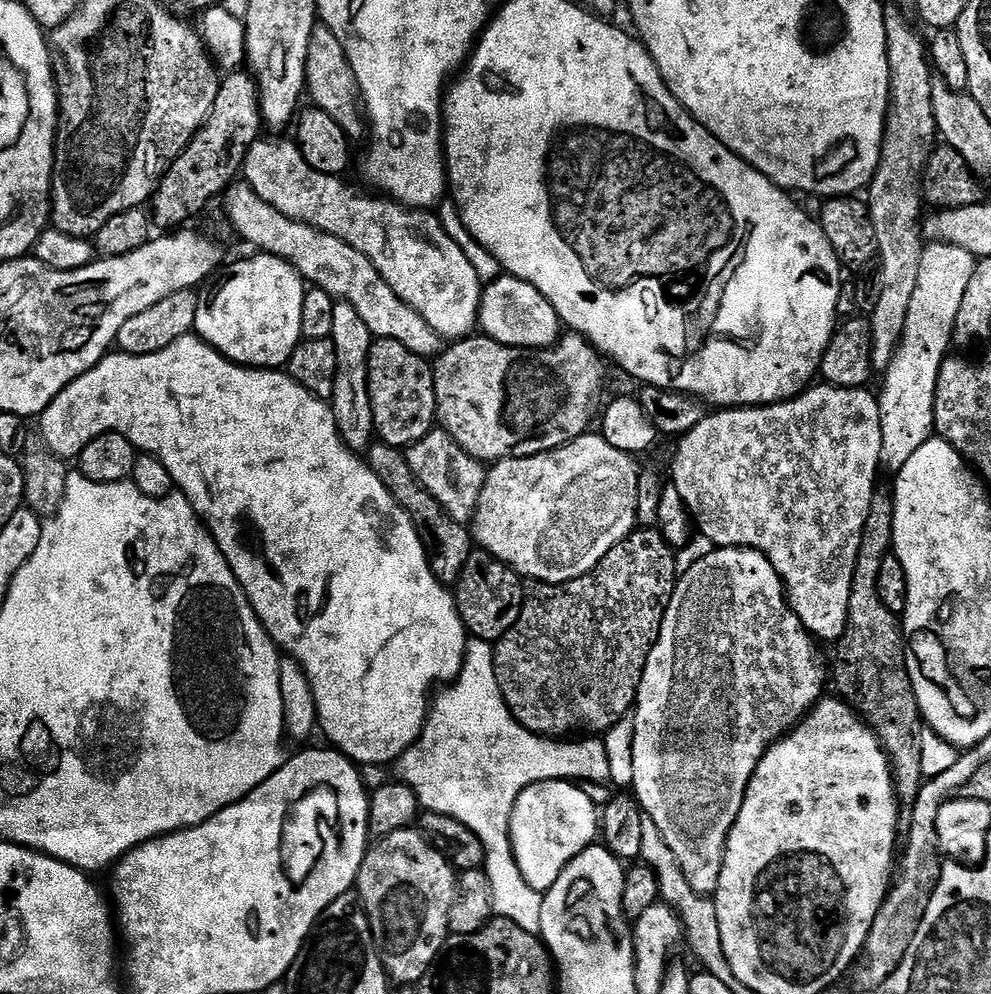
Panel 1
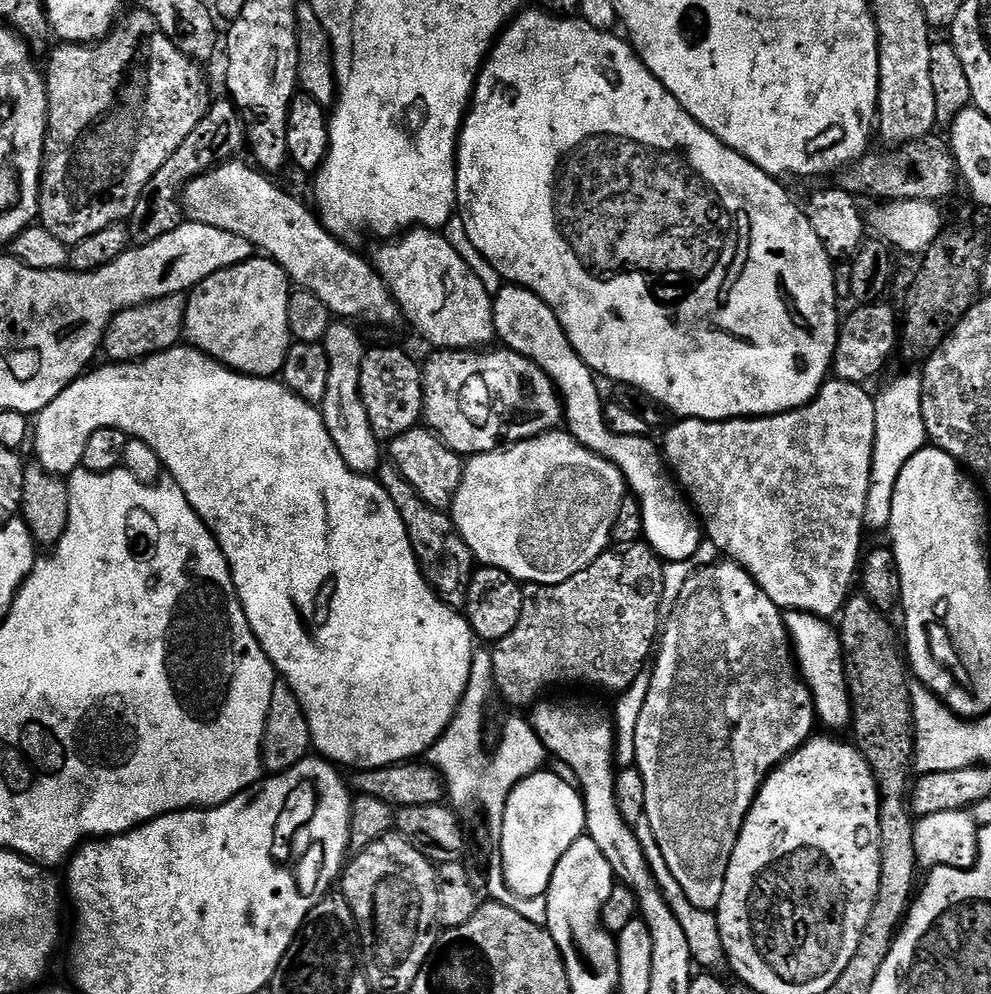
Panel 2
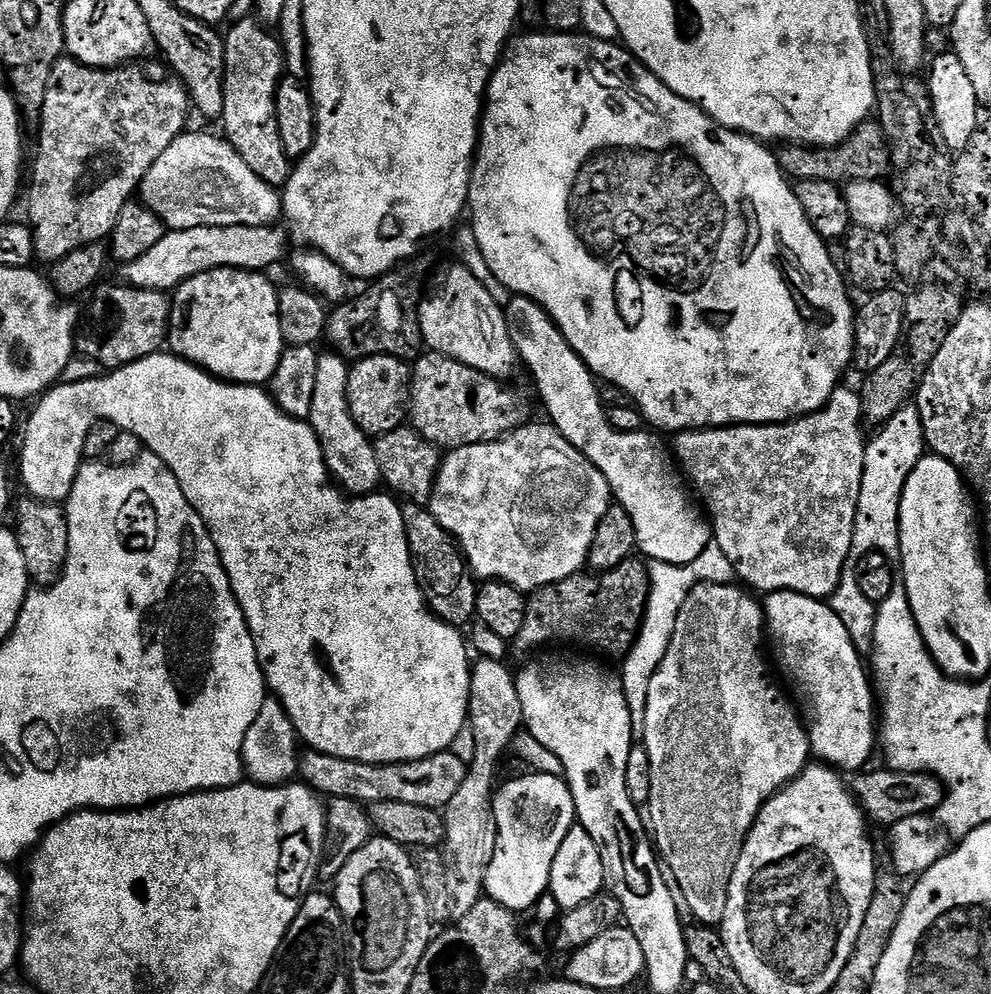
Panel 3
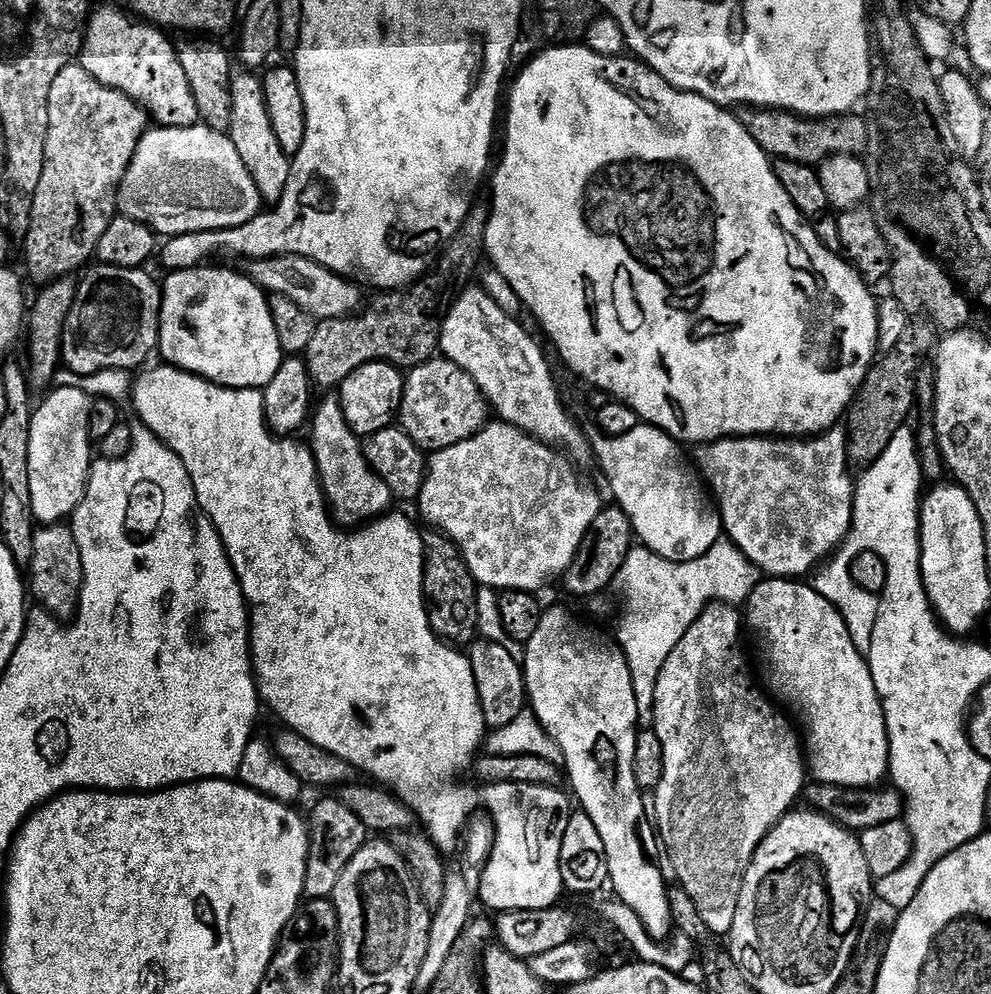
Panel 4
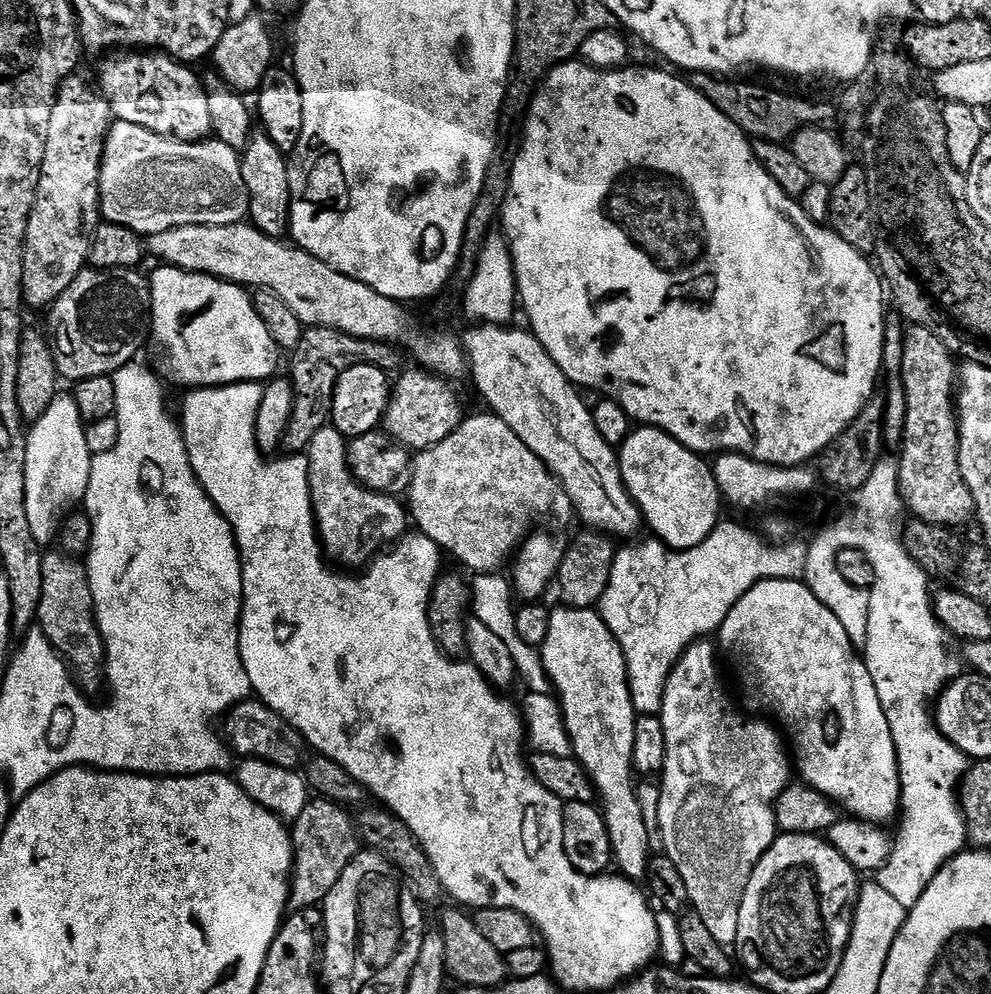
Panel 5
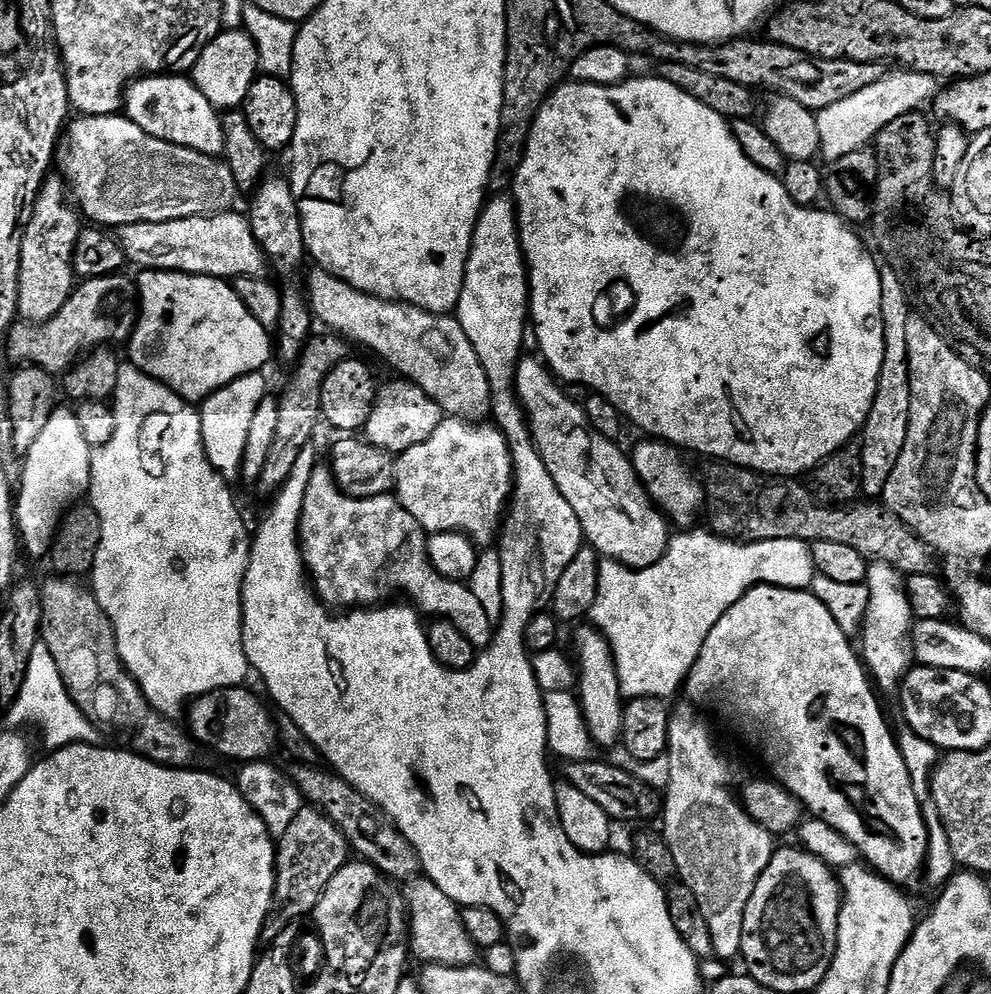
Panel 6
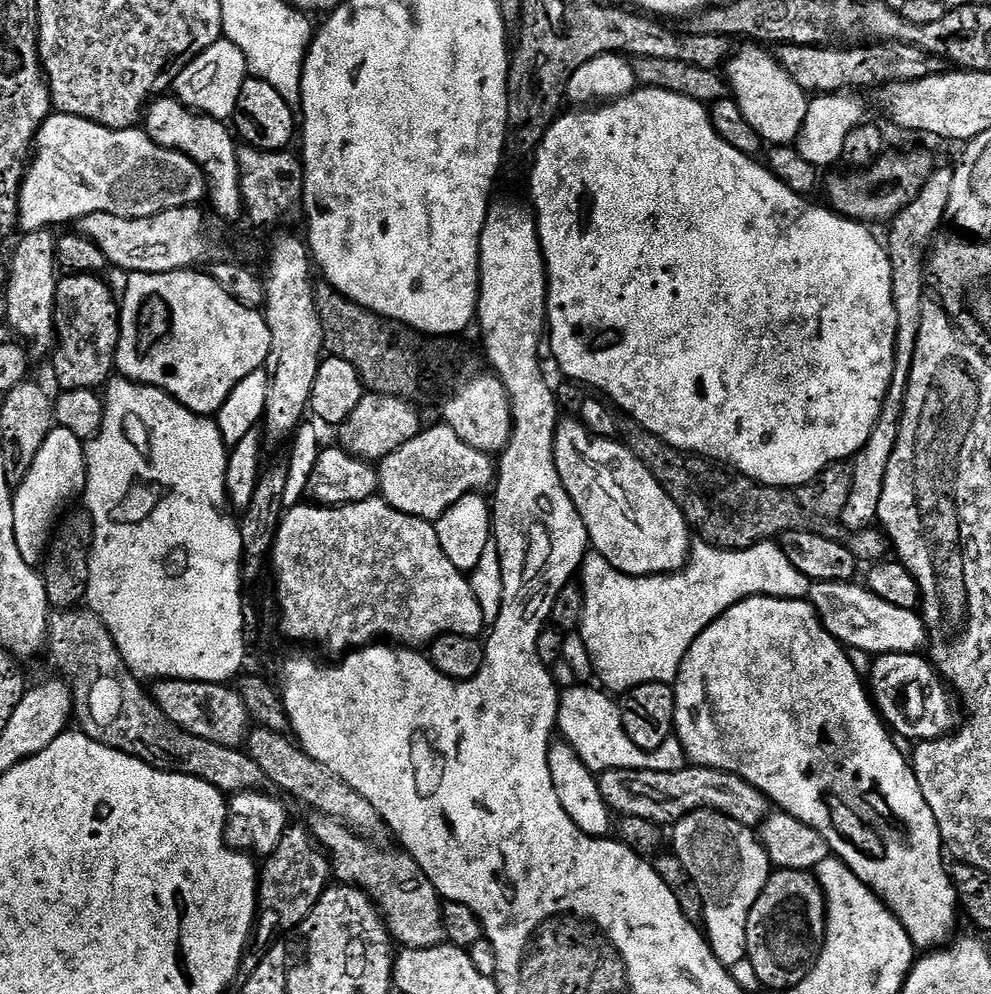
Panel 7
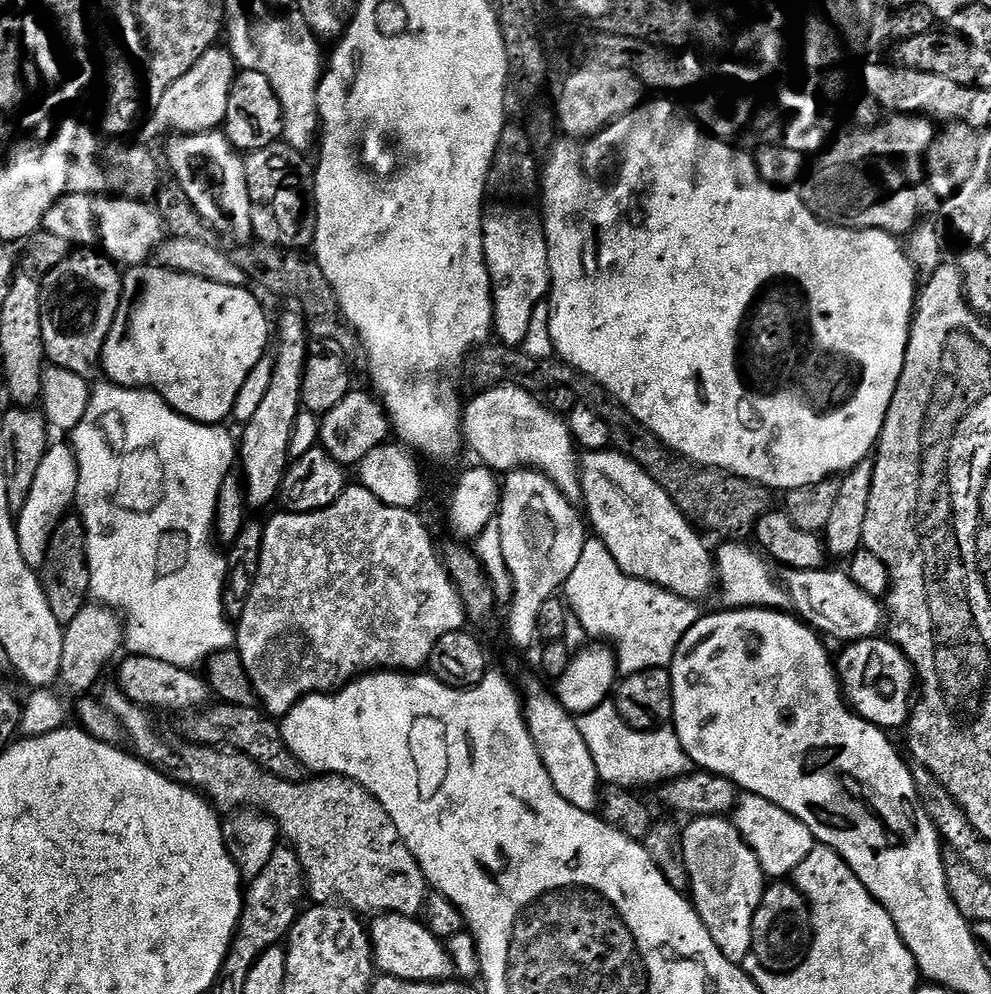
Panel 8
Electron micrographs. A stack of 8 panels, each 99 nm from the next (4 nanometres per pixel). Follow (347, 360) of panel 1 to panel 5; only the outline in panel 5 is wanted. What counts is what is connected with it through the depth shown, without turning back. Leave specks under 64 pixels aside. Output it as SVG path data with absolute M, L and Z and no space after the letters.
M331 426L318 430L308 443L308 485L312 491L312 511L316 514L316 530L322 551L329 561L337 560L348 570L360 570L372 563L381 552L400 540L410 528L410 516L397 497L370 492L354 478L348 465L348 440Z

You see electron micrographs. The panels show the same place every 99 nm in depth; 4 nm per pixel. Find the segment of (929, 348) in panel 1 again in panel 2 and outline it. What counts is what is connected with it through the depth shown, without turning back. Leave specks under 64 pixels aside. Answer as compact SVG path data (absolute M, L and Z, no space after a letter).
M900 376L881 396L875 397L876 402L876 437L874 438L874 454L872 455L872 473L870 474L870 494L866 498L866 514L864 523L869 529L887 529L894 502L894 486L898 482L898 474L902 474L902 466L914 458L929 443L926 422L922 418L922 386L923 379L916 376Z

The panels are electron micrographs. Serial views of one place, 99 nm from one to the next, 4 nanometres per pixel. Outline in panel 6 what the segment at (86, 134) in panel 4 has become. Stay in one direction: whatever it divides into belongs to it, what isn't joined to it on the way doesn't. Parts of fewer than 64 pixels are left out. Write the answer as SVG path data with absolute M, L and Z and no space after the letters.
M60 178L45 180L40 193L36 195L34 214L30 218L30 226L26 226L26 238L22 238L22 278L18 278L18 310L21 321L30 324L46 322L54 318L54 314L58 314L72 297L72 259L74 246L82 231L80 220L82 221L81 213L70 203L65 181Z

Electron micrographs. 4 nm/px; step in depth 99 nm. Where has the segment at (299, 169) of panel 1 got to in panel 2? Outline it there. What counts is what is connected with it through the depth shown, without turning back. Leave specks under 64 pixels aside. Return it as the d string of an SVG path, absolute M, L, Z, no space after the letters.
M413 228L399 238L389 239L376 252L374 267L380 273L401 313L408 312L408 320L420 327L420 332L440 350L476 350L497 339L492 309L493 293L476 277L476 272L460 257L460 252L439 231L431 228Z

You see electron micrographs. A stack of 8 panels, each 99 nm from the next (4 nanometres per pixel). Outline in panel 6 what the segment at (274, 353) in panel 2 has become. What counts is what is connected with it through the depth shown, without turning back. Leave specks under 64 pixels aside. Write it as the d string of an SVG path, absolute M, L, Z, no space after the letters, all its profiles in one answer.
M144 270L139 275L140 317L132 331L132 339L126 345L127 359L140 372L162 382L182 399L203 402L238 378L264 370L268 359L274 356L273 337L264 329L262 322L246 310L242 298L238 298L229 281L216 276L195 276L189 272Z

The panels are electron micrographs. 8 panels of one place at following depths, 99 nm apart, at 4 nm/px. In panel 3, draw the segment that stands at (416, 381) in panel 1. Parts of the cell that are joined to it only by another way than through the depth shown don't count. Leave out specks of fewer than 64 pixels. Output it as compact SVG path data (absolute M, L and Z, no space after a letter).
M366 356L355 361L348 372L348 401L354 414L354 420L368 436L379 438L390 434L390 430L405 427L412 406L412 368L409 361L393 356Z

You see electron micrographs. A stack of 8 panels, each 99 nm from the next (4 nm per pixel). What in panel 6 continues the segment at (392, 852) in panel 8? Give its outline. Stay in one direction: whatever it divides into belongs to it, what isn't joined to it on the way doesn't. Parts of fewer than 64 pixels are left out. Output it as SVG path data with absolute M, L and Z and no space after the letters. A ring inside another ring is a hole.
M50 576L46 582L43 581L40 591L41 641L54 657L64 688L101 733L125 732L132 736L131 747L156 764L164 764L168 768L195 765L192 763L196 760L198 748L191 735L181 725L180 729L176 722L150 707L148 699L121 661L116 631L109 616L97 602L95 593L78 584L81 583L72 578ZM421 874L416 879L407 881L404 905L408 907L410 952L415 959L417 956L424 960L425 965L441 964L459 968L470 968L477 963L478 949L470 934L466 934L466 928L462 926L461 905L442 894L442 890L438 890L433 880Z

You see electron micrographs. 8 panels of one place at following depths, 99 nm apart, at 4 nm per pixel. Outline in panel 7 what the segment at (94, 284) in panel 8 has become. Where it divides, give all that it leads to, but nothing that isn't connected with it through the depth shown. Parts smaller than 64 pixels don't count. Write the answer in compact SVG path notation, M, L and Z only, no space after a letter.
M77 272L61 275L56 282L54 322L56 323L56 335L54 337L54 349L56 348L56 353L52 356L52 372L56 375L57 382L61 384L59 387L66 392L70 390L86 390L87 388L93 390L103 389L114 372L116 351L118 350L118 338L120 337L120 305L115 299L112 301L112 292L108 289L108 284L104 281L104 278L101 278L99 275L91 276L90 274L78 274Z

